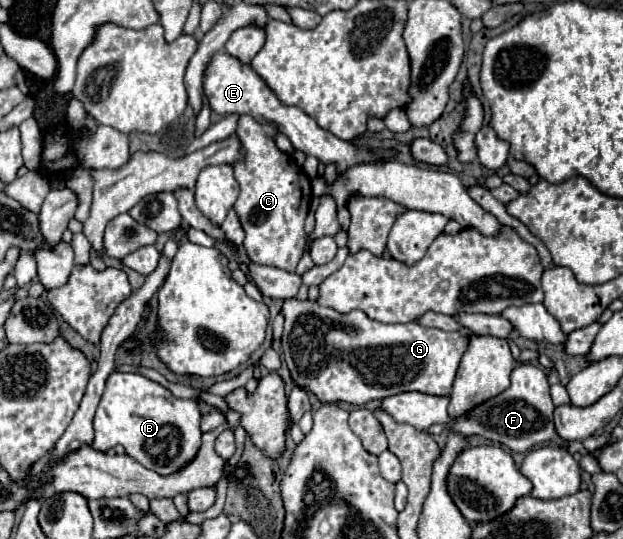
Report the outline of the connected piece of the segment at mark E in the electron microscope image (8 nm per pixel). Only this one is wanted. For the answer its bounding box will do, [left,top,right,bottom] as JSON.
[203,50,393,172]

